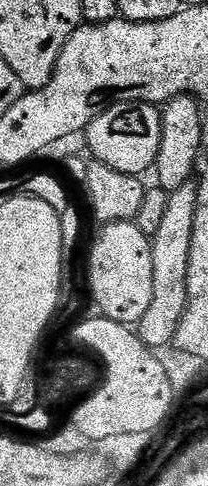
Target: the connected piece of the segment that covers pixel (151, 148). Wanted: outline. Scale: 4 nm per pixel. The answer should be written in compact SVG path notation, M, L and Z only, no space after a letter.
M113 103L103 108L85 132L87 136L87 149L94 158L99 159L109 169L117 169L117 173L146 176L154 168L155 158L161 149L161 121L163 120L160 108L153 103Z

